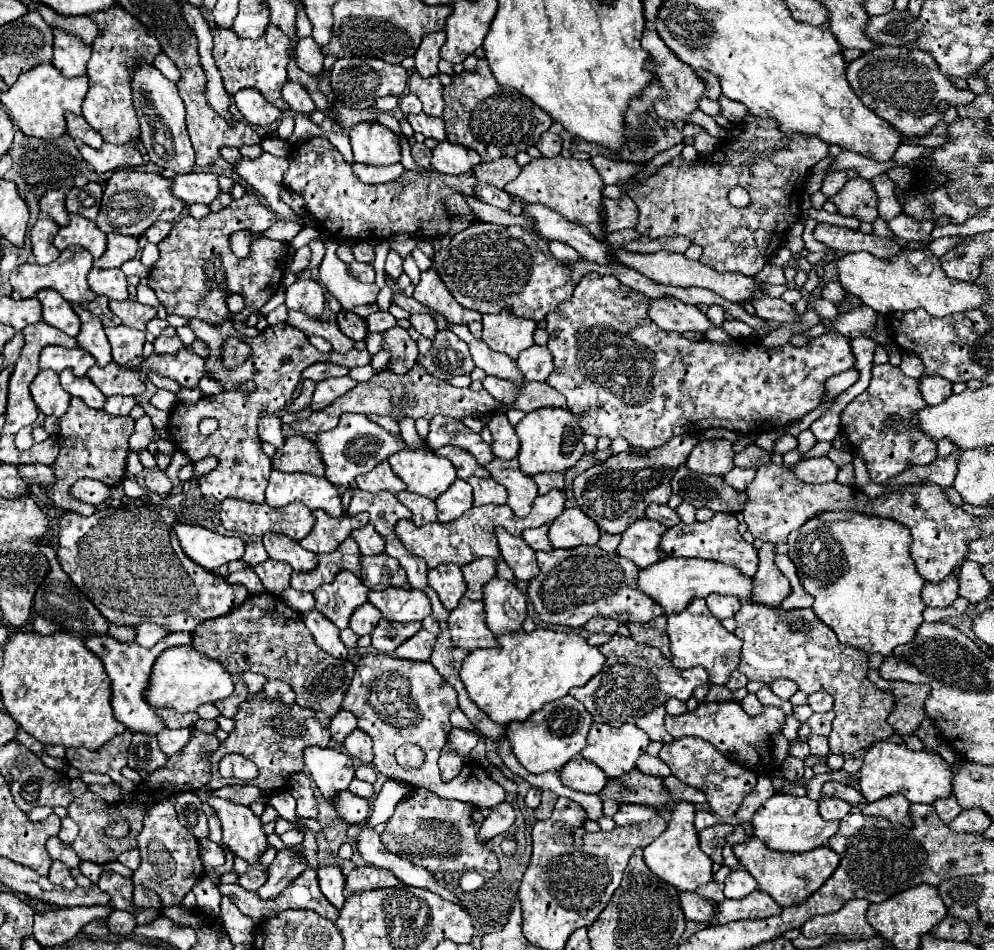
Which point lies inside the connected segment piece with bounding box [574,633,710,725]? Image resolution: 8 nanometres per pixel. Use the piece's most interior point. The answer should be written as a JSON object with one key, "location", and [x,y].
{"location":[636,678]}

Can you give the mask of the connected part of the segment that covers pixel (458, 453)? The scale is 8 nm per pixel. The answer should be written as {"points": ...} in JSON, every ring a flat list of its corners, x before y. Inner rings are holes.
{"points":[[446,445,446,447,436,449,434,453,440,455,440,457,446,457,448,461,452,461,452,465,456,467,456,473,458,473,460,479,468,479,472,475,478,475,478,477,484,477,484,479,490,477,490,473,484,467,480,467,480,463,468,451,460,449,460,447]]}

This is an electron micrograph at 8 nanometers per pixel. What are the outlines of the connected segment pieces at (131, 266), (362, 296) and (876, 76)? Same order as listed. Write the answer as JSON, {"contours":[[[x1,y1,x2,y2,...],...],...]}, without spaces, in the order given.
{"contours":[[[132,259,132,261,124,263,124,265,122,265,122,271,124,271,126,275,136,275,138,279,148,277,148,269,142,265,142,261,140,261,140,259]],[[324,239,324,247,326,247,326,255,318,267,318,277,320,283,326,287,326,291,334,295,344,309,374,303,380,289,376,285,360,283,358,277,350,273,348,263,344,263,336,255,336,247,338,247,336,241]],[[880,47,852,61,846,69,846,77,854,93,876,115,892,123,908,137,920,137,930,131,942,119,938,105,948,101,950,105,962,105,974,101,974,93,968,89,956,89,950,79,940,71,940,65,922,53,920,49,908,51,906,47]]]}

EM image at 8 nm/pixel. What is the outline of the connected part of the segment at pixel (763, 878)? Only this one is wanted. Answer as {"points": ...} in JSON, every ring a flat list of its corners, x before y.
{"points":[[750,837,744,843,738,843,732,847,738,861,744,865,744,869,758,881,758,889,768,893,778,905,796,905,804,899,808,899,816,889,824,885,824,881,836,871,840,865,840,855,834,853,830,847,820,847,804,853,782,853,766,847,758,837]]}

